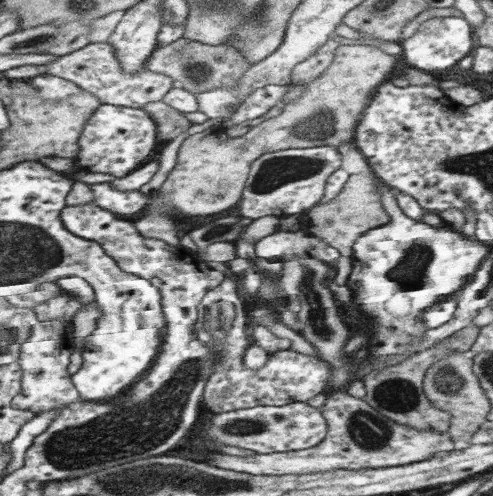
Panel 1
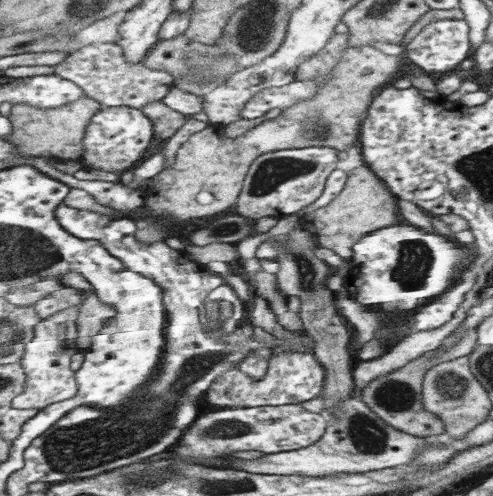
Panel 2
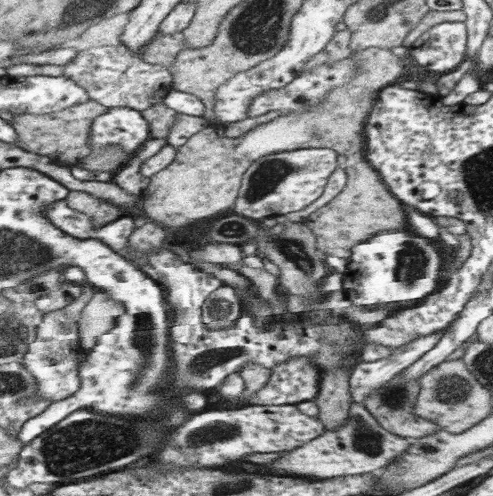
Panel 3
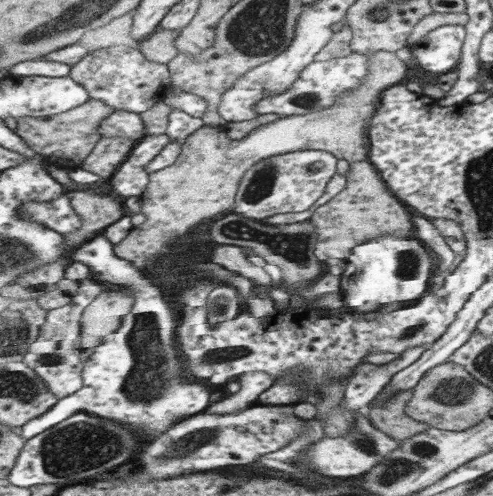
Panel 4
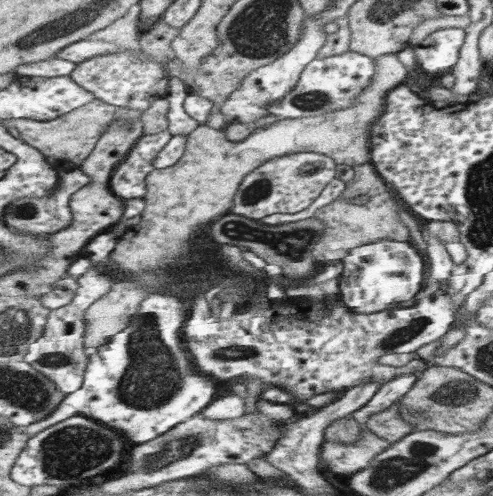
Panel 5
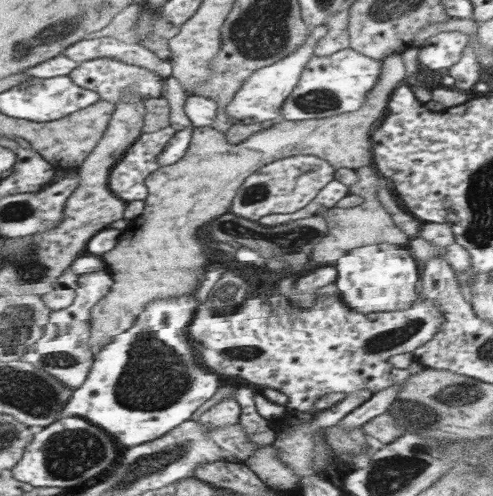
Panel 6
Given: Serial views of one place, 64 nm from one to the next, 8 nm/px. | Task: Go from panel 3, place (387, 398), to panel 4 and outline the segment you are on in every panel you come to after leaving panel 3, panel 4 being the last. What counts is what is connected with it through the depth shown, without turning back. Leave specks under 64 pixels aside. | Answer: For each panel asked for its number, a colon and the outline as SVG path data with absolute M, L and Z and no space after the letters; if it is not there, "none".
4: M397 392L385 406L379 408L371 408L367 412L367 422L379 430L381 434L385 434L387 438L391 438L393 442L403 442L423 430L427 430L427 426L415 422L413 418L409 418L403 412L403 406L409 402L411 392Z

